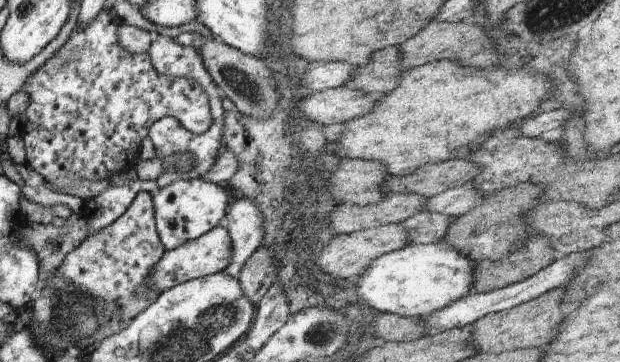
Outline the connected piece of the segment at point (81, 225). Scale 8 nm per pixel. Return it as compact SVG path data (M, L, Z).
M72 213L62 227L27 223L22 229L22 243L32 249L40 263L40 286L57 273L64 259L88 236L86 216Z

